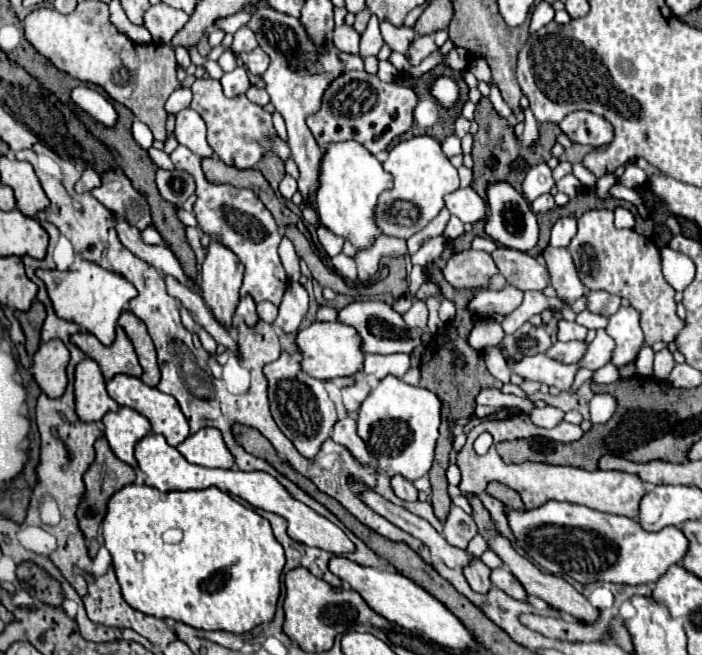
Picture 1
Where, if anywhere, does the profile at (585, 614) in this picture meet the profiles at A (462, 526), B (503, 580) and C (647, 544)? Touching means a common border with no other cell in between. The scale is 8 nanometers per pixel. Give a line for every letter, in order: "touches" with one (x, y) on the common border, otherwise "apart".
A: touches (473, 522)
B: touches (517, 580)
C: touches (541, 567)

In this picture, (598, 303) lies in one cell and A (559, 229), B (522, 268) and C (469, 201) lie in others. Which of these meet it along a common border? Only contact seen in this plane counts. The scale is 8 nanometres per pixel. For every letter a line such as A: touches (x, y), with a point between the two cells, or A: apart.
A: apart
B: apart
C: apart

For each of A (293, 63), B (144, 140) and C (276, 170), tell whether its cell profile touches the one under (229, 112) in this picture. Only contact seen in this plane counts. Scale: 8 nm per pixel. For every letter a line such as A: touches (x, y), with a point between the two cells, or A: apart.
A: touches (290, 148)
B: apart
C: touches (271, 155)

